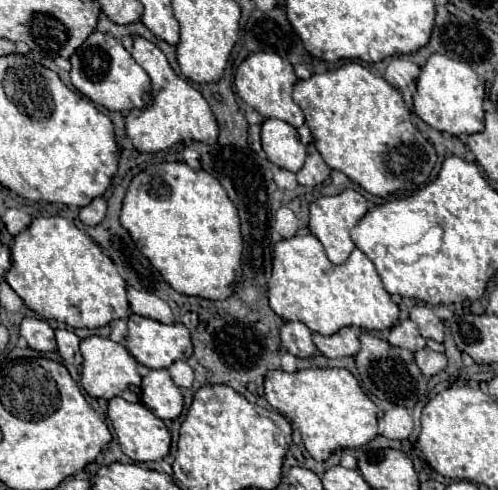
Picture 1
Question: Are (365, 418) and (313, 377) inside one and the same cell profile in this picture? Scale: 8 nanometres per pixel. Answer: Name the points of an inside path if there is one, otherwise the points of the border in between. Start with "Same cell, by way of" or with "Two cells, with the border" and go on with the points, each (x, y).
Same cell, by way of (355, 416)

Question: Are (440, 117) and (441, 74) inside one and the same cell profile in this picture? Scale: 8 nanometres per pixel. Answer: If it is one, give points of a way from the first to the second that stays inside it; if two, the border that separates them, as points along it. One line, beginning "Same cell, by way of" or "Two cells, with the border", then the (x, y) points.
Same cell, by way of (448, 109), (439, 93)

